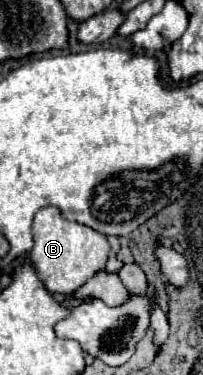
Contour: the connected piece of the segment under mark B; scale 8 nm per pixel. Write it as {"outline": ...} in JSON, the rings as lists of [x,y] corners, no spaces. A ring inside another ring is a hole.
{"outline":[[[45,207],[37,211],[33,219],[33,249],[29,251],[31,263],[39,273],[39,279],[51,293],[73,293],[91,275],[105,269],[109,255],[109,243],[105,235],[91,227],[67,221],[59,207]]]}

